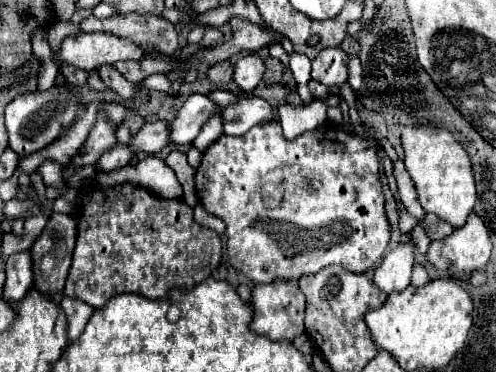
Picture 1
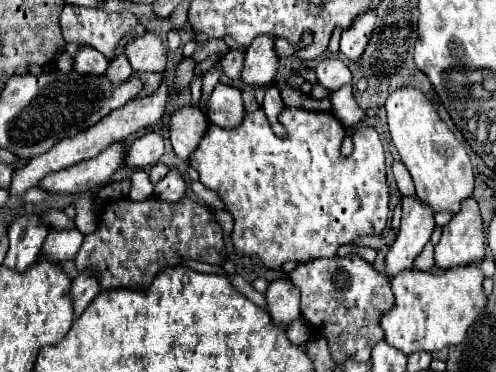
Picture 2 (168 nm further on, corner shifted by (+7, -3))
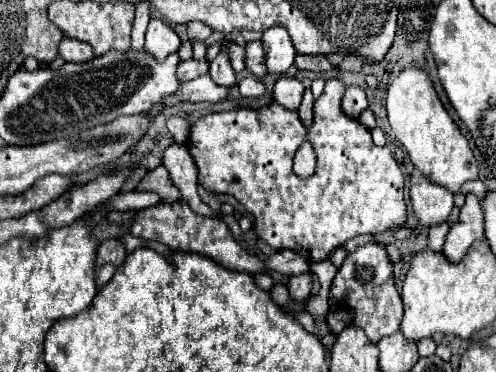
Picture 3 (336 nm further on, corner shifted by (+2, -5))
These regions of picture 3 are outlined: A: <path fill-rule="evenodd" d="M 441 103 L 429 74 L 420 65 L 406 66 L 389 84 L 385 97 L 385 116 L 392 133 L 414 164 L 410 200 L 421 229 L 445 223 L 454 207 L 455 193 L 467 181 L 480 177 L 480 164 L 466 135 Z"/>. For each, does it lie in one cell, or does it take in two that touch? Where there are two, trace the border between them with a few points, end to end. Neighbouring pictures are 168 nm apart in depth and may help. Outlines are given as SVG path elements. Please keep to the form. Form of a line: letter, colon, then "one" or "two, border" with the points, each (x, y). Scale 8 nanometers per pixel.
A: two, border (415, 169), (418, 168), (433, 182), (439, 183), (453, 195)

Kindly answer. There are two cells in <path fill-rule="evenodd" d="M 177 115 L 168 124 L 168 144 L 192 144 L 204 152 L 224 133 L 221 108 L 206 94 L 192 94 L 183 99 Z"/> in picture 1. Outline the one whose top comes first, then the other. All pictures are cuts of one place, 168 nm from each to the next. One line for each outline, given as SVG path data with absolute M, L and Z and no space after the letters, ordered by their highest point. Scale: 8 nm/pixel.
M192 94L183 101L185 103L182 105L181 101L177 115L168 124L168 144L192 144L203 124L221 111L206 94Z
M217 112L203 124L199 135L193 140L192 147L204 152L223 133L221 113Z

